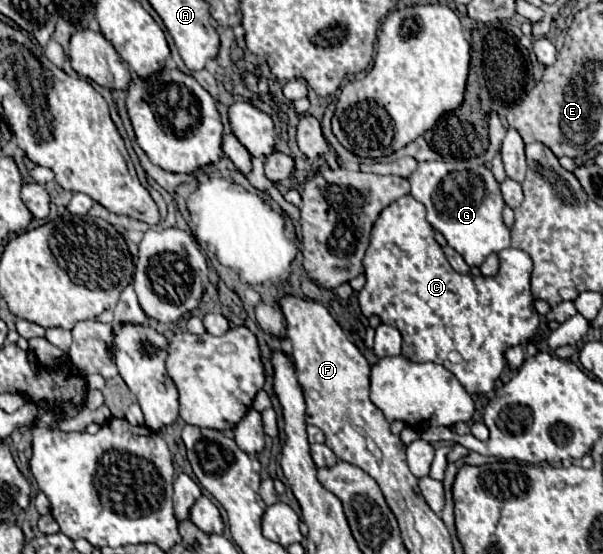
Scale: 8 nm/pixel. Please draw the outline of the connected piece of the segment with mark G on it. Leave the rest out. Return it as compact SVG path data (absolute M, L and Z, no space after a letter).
M463 159L419 163L409 177L411 195L427 207L427 221L441 231L447 243L463 255L471 267L479 267L489 253L499 253L511 245L509 229L501 219L505 207L499 183L485 165L465 165Z

